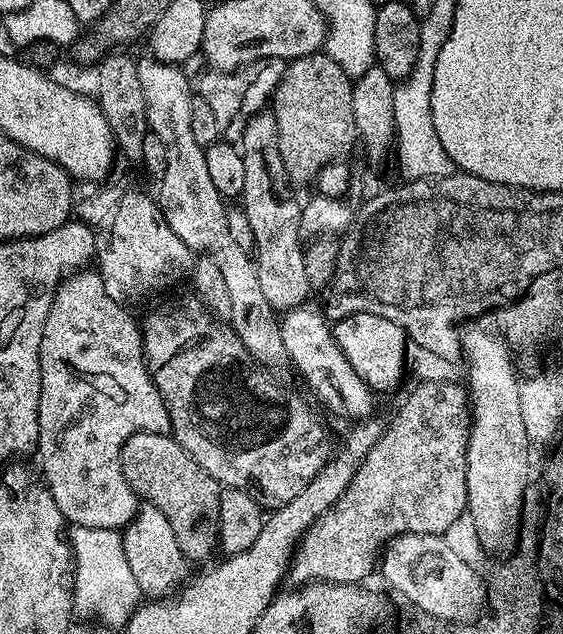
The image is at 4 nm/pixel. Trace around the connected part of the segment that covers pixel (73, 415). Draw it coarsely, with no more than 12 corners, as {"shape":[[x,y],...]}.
{"shape":[[98,272],[41,335],[37,458],[71,525],[141,508],[119,452],[167,433],[143,330]]}

